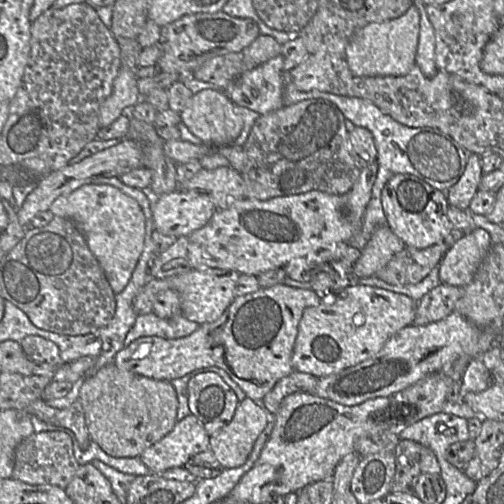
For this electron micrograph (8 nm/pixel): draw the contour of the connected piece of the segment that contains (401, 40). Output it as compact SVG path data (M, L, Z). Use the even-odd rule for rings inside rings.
M414 5L396 19L363 27L352 36L346 47L345 59L351 72L358 77L407 74L416 65L419 32L420 13Z

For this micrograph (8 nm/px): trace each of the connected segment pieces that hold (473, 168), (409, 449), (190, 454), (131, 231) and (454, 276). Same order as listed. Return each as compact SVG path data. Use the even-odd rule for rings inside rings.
M471 154L462 176L447 191L449 205L460 210L468 210L472 199L479 190L482 176L480 156Z
M401 440L394 454L396 471L391 485L391 493L414 494L419 475L420 453L423 445L413 440Z
M190 414L177 421L161 440L144 450L140 458L152 473L184 467L196 454L209 449L209 441L204 424Z
M87 184L57 198L49 209L55 216L72 220L83 233L87 245L99 262L113 292L119 294L128 284L144 248L145 216L140 205L111 185Z
M481 228L455 242L438 265L441 284L469 285L492 244L490 235Z

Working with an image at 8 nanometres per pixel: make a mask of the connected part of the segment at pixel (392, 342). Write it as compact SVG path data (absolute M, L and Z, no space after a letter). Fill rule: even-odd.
M452 311L442 320L423 326L412 324L399 330L374 357L339 373L319 378L312 394L345 406L355 406L373 398L391 397L431 373L443 373L451 378L453 385L447 391L441 412L471 419L477 413L463 402L461 379L467 364L489 350L498 338L498 329L481 328Z

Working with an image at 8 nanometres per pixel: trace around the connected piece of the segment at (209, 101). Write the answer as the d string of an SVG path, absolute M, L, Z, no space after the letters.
M206 89L194 94L180 116L186 127L204 144L211 147L233 144L243 129L243 120L236 114L228 95L217 90Z

